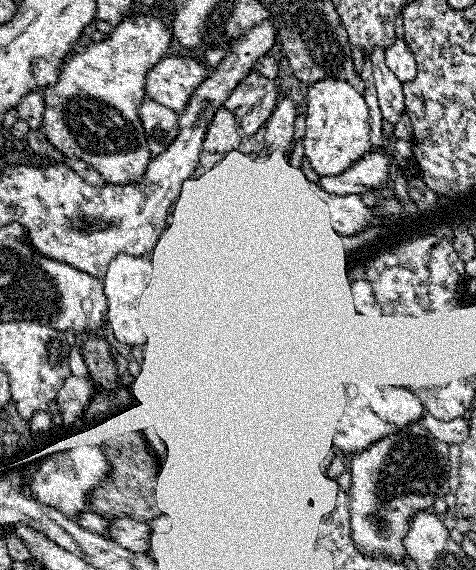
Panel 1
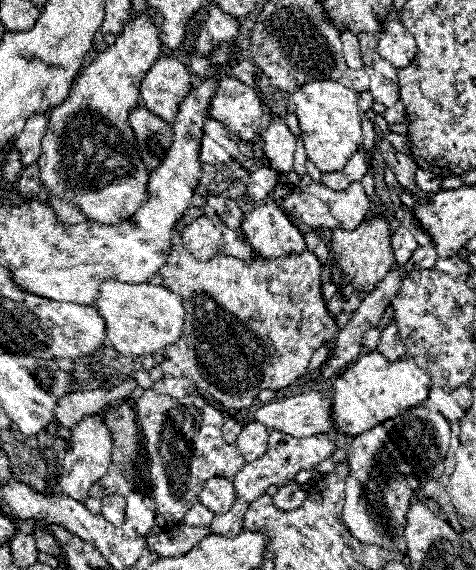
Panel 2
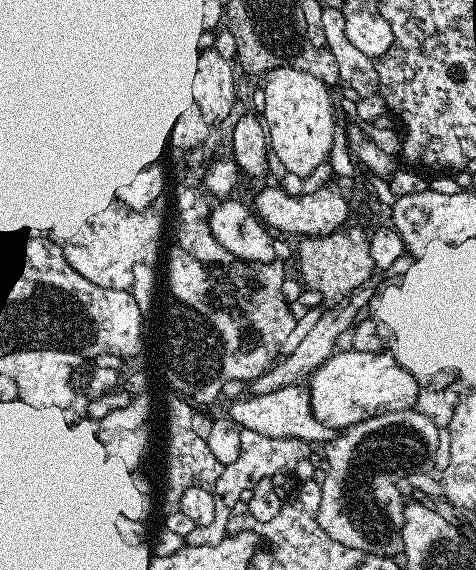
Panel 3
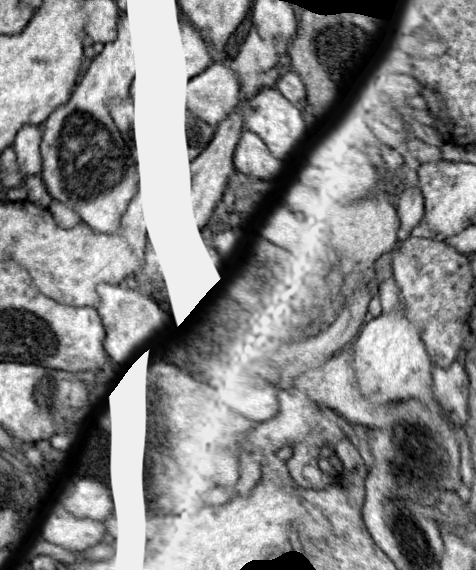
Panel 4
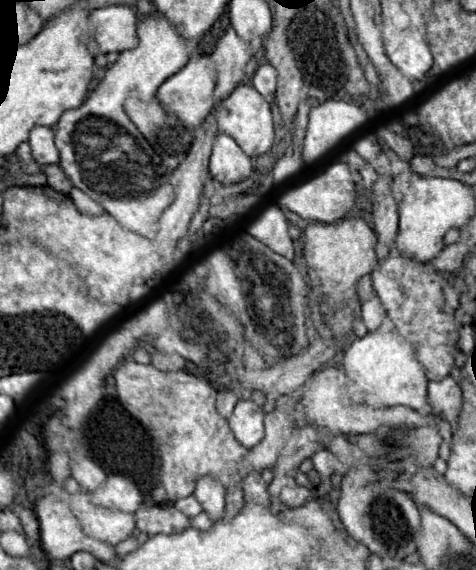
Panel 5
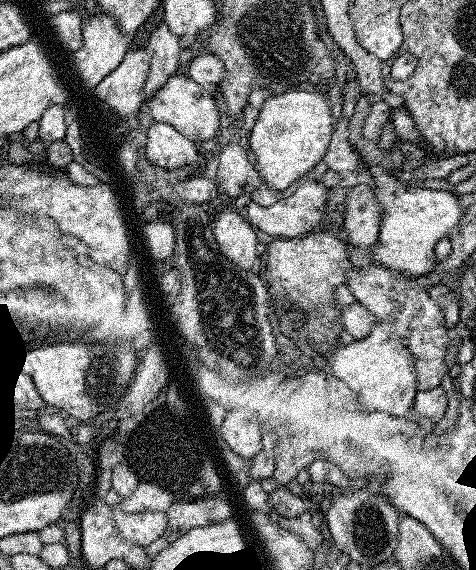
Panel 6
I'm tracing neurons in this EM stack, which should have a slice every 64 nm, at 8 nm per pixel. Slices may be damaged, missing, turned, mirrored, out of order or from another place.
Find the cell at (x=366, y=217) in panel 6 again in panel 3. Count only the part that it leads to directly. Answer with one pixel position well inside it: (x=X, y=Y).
(x=387, y=247)

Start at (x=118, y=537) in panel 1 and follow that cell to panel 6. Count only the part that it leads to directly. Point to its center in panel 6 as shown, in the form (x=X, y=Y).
(x=122, y=479)

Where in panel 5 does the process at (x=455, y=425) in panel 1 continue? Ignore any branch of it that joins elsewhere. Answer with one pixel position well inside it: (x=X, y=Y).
(x=445, y=397)

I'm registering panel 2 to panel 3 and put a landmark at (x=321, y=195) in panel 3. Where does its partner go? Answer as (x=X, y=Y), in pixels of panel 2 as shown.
(x=349, y=192)

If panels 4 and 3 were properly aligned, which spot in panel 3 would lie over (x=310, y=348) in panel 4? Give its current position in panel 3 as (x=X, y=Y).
(x=266, y=381)

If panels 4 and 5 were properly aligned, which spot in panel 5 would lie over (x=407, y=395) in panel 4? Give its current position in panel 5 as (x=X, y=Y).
(x=397, y=403)

